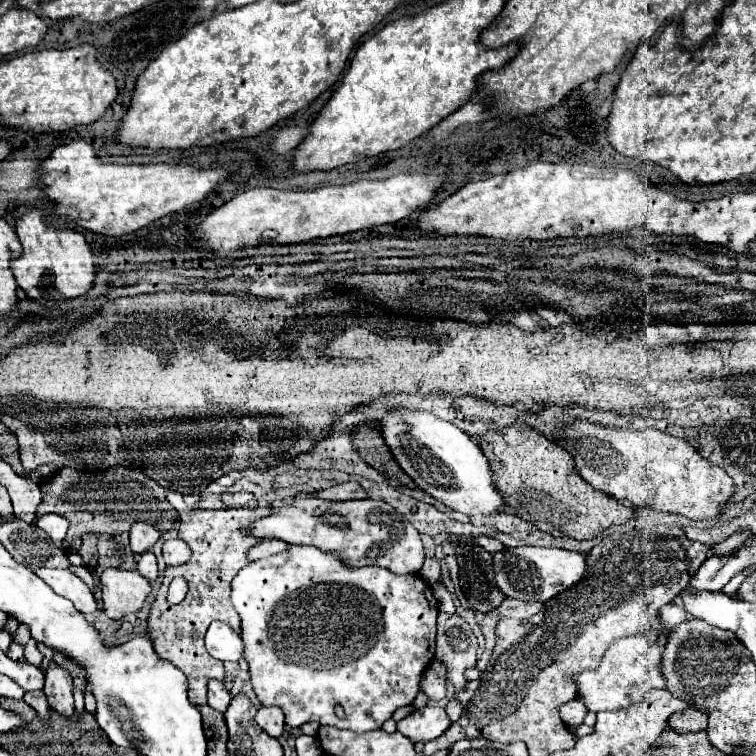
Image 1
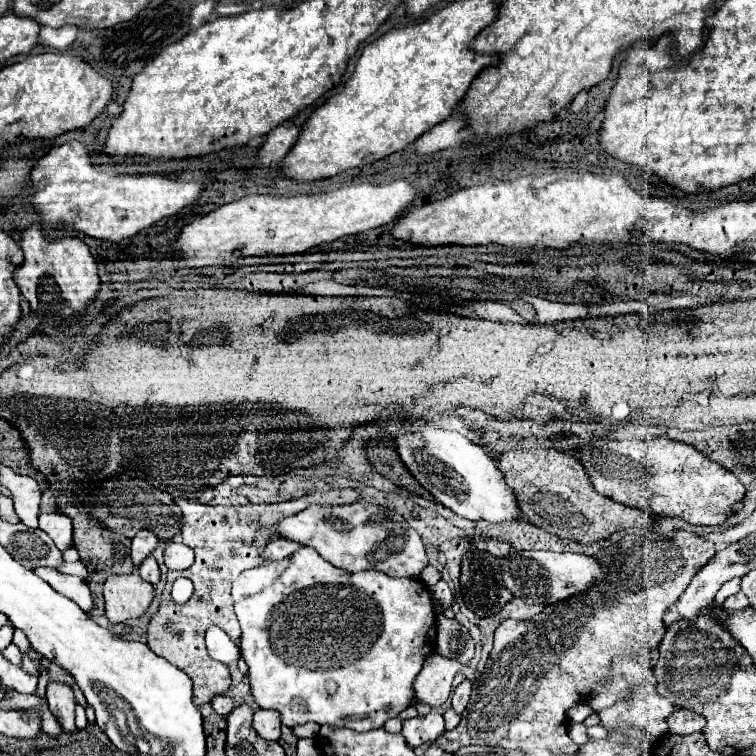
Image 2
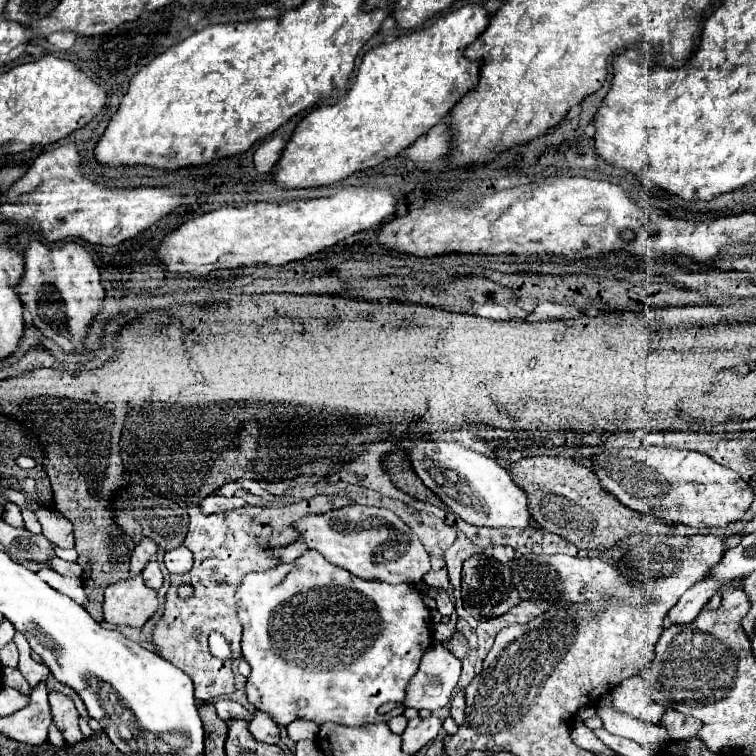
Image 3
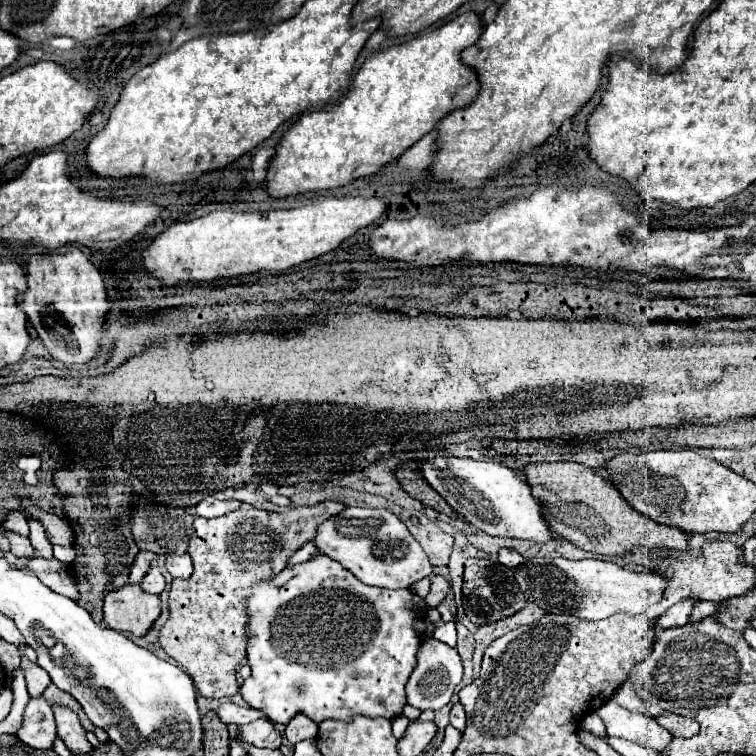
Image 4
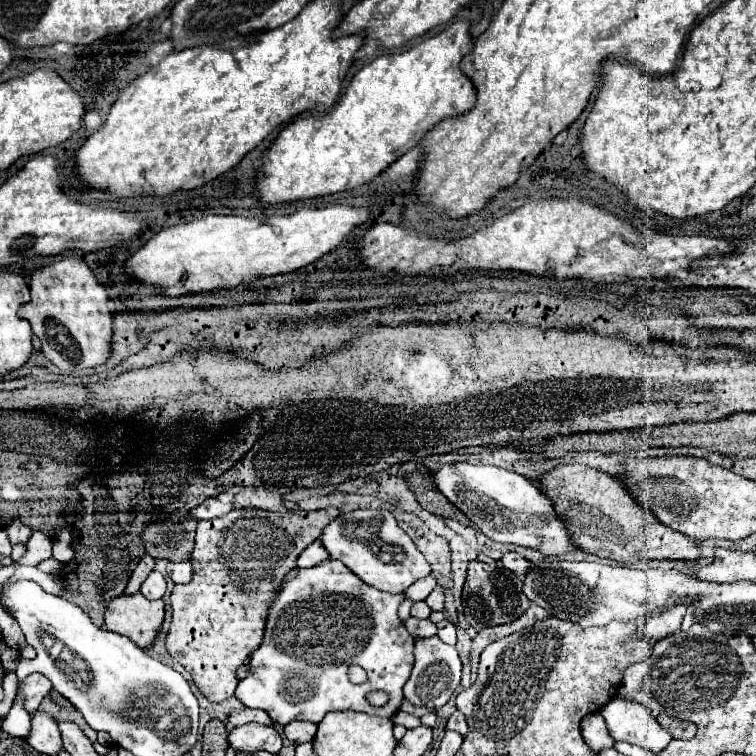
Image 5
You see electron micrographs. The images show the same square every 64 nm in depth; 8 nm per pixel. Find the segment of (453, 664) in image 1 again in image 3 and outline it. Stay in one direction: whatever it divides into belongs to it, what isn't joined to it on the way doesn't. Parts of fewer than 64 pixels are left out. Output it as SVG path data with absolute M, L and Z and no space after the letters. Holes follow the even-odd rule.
M458 628L452 632L452 638L444 640L442 644L444 644L446 648L450 648L450 652L452 652L456 658L460 658L460 660L468 658L468 652L470 652L470 644L468 644L466 636L464 636L464 634L462 634Z

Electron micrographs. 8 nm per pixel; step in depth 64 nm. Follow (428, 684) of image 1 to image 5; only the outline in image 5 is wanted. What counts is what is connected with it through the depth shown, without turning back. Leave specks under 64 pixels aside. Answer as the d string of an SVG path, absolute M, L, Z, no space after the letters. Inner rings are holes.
M438 636L418 638L414 656L416 656L416 664L414 664L414 670L410 674L410 680L404 686L404 696L415 706L423 706L421 698L426 698L428 706L425 704L424 706L430 710L438 710L450 700L452 692L460 684L460 674L462 674L460 656L458 656L454 646L444 644Z

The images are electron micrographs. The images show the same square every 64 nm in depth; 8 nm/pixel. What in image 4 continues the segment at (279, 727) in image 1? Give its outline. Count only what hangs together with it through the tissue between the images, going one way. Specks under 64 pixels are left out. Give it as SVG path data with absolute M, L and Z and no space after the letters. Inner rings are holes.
M260 718L246 726L240 726L240 738L248 744L256 744L258 748L280 748L280 732L268 718Z

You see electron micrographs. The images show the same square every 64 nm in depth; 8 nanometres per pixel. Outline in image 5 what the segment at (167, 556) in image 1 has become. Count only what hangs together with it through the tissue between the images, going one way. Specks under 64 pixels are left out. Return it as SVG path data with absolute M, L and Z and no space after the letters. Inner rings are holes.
M178 560L178 562L168 562L166 568L168 576L176 582L176 584L186 584L192 578L192 564L190 560Z

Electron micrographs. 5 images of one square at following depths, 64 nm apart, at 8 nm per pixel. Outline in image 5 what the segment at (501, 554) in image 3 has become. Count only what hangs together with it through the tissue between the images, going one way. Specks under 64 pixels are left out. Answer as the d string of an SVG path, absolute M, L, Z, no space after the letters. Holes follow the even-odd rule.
M506 552L500 562L504 564L504 568L508 568L508 570L512 570L512 572L516 572L516 574L522 574L522 576L524 576L524 574L528 572L528 568L532 566L526 558L522 558L522 556L516 554L516 552Z

